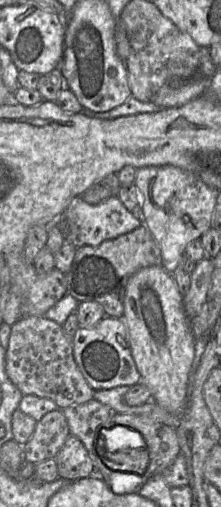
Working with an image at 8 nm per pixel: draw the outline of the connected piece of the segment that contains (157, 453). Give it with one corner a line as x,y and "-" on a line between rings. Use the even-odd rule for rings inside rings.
114,413
110,420
101,424
101,428
112,428
115,425
138,431
147,445
149,463
146,472
141,476
142,483
146,483
155,475
162,475
181,453
176,429
150,417

